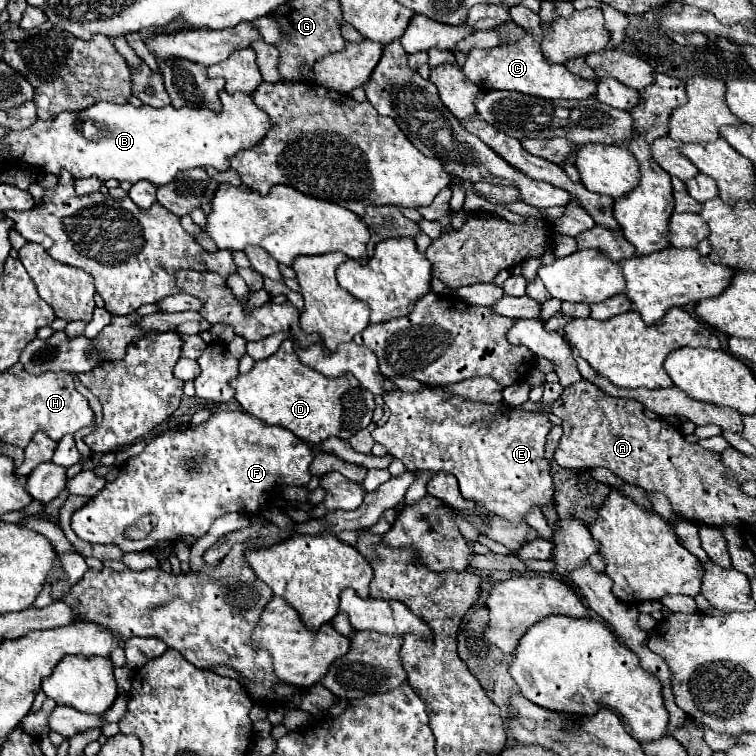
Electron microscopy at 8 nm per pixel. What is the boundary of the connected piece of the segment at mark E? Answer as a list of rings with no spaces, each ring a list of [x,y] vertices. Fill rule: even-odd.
[[[422,387],[422,391],[388,391],[384,393],[384,403],[390,409],[390,417],[382,427],[372,431],[376,443],[384,445],[390,455],[400,459],[408,471],[448,471],[458,483],[466,499],[484,503],[494,515],[506,517],[512,523],[520,523],[524,513],[534,505],[544,507],[552,501],[554,483],[550,477],[550,463],[544,459],[546,435],[552,429],[548,417],[536,411],[524,411],[520,407],[510,407],[506,403],[466,403],[466,399],[454,399],[446,395],[440,387]]]

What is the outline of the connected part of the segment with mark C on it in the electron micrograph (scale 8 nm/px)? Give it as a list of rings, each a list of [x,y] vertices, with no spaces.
[[[522,5],[512,7],[510,14],[515,23],[528,30],[526,39],[522,39],[522,43],[510,43],[510,47],[470,51],[462,71],[466,73],[466,77],[472,83],[476,83],[478,87],[486,87],[486,79],[488,79],[488,91],[490,89],[508,89],[508,91],[542,97],[542,99],[588,99],[588,97],[596,95],[594,79],[582,79],[582,77],[570,73],[564,65],[548,63],[548,59],[542,55],[542,49],[538,47],[538,39],[543,38],[543,31],[538,14]]]

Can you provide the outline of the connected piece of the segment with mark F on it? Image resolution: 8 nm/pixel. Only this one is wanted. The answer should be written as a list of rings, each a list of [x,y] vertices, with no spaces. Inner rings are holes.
[[[220,411],[220,413],[216,413],[216,415],[212,415],[206,423],[202,423],[200,427],[186,427],[186,429],[180,429],[180,431],[166,431],[166,433],[162,433],[162,435],[158,435],[140,455],[136,455],[136,457],[130,457],[122,467],[122,471],[120,471],[120,475],[118,475],[118,479],[116,481],[112,481],[112,483],[106,483],[106,487],[96,495],[96,497],[92,497],[84,507],[80,507],[78,511],[74,511],[74,515],[72,515],[72,531],[82,539],[82,541],[88,541],[88,543],[102,543],[102,545],[106,545],[106,543],[112,543],[112,545],[116,545],[116,547],[120,547],[124,553],[128,553],[128,551],[146,551],[146,549],[150,549],[152,545],[156,545],[158,541],[178,541],[180,537],[184,537],[184,535],[194,535],[194,537],[204,537],[206,533],[208,533],[208,527],[212,525],[212,521],[214,519],[218,519],[218,517],[222,517],[224,513],[230,513],[230,511],[236,511],[236,513],[244,513],[244,511],[248,511],[248,515],[256,515],[258,511],[260,511],[260,507],[262,505],[268,505],[268,497],[270,497],[270,493],[272,493],[272,489],[276,489],[276,487],[282,487],[282,485],[306,485],[308,481],[310,481],[310,463],[312,463],[312,459],[314,459],[314,451],[304,443],[304,441],[300,441],[294,433],[290,433],[290,431],[286,431],[286,429],[282,429],[282,427],[270,427],[270,425],[266,425],[266,423],[262,423],[260,419],[254,419],[254,415],[248,415],[248,413],[244,413],[244,411]],[[146,513],[152,513],[152,515],[156,515],[158,517],[158,525],[154,527],[154,531],[146,537],[146,539],[140,539],[140,541],[128,541],[128,539],[124,539],[124,529],[128,527],[128,525],[132,525],[134,521],[138,521],[142,515],[146,515]]]

